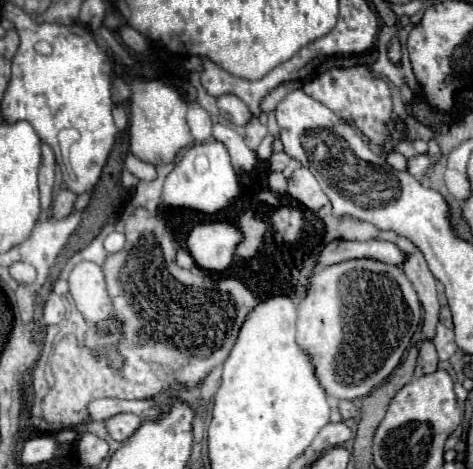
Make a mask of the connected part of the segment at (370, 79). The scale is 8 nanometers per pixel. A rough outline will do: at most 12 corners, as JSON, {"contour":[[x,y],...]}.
{"contour":[[364,65],[332,68],[302,90],[376,146],[388,140],[392,96]]}

